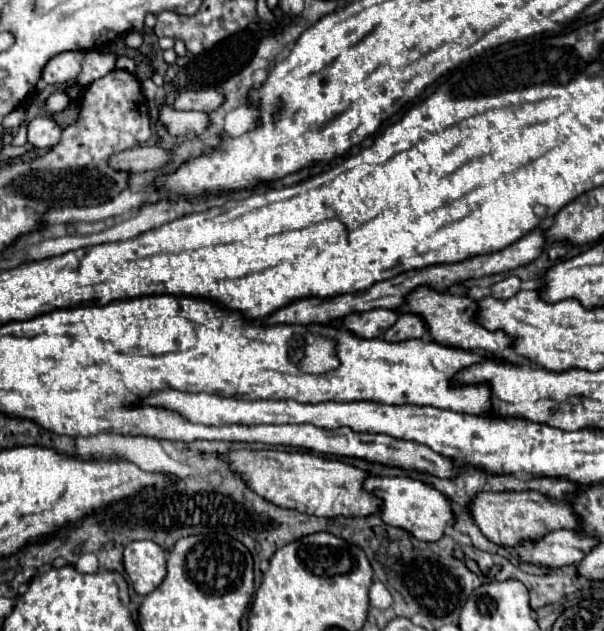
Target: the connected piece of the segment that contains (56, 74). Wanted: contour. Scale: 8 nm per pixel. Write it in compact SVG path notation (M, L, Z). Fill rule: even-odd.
M79 50L61 52L61 54L53 56L43 68L43 80L47 84L75 82L77 74L81 72L81 58L83 58L83 52L79 52Z

